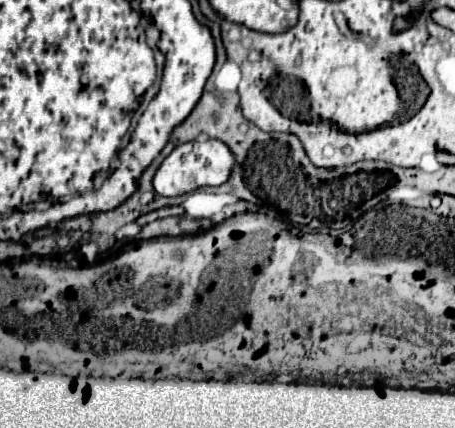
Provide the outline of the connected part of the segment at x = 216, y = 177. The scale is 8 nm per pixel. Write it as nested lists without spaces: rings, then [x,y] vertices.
[[[219,139],[189,141],[183,145],[177,145],[175,151],[161,163],[161,167],[153,177],[153,187],[159,195],[177,197],[205,185],[223,185],[225,181],[229,181],[233,167],[235,167],[235,155],[223,141]]]

